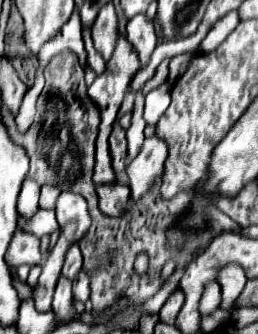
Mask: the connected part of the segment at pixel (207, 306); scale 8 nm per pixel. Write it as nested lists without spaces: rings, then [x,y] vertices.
[[[209,281],[205,285],[205,291],[203,291],[203,297],[199,301],[199,313],[201,315],[209,315],[213,313],[221,303],[221,289],[219,289],[219,283],[217,281]]]

